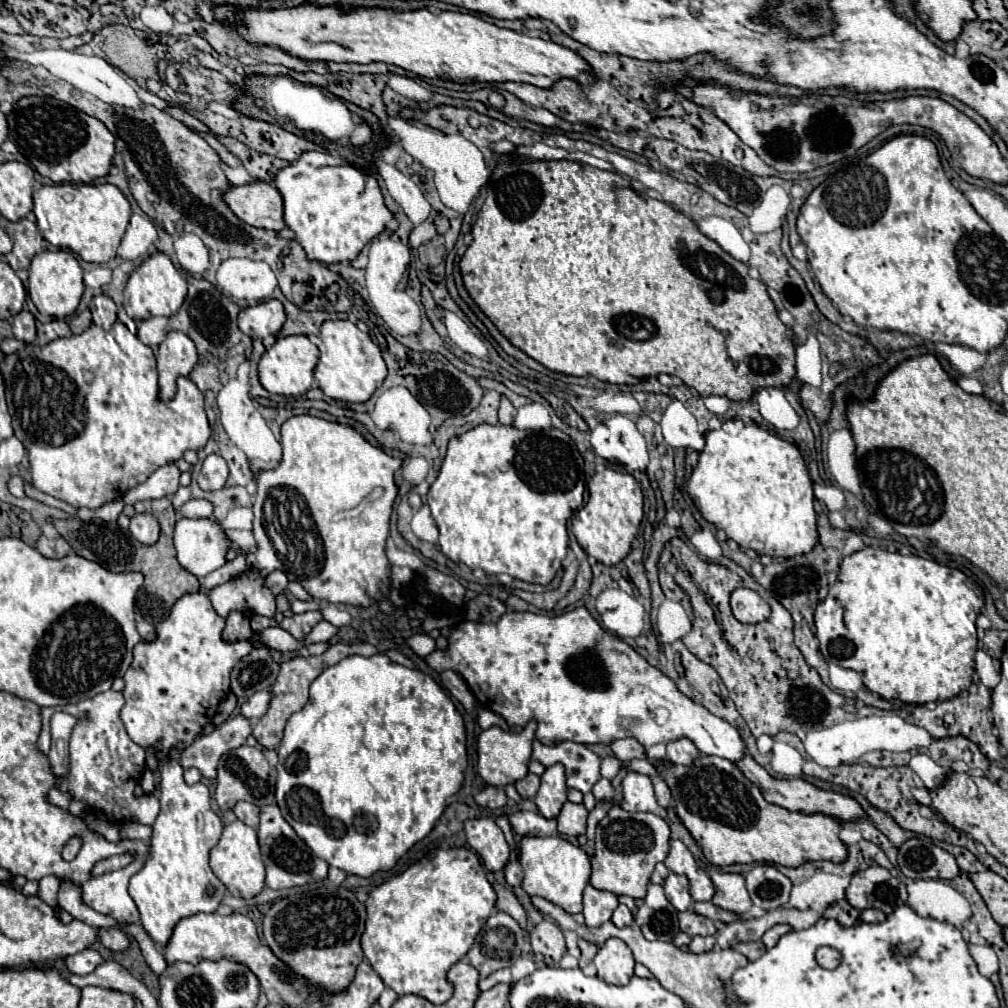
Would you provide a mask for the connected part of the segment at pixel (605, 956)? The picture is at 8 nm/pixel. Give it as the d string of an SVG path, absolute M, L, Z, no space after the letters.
M608 938L602 946L598 946L598 952L594 956L594 964L598 968L598 976L606 980L608 984L626 984L634 976L634 956L630 954L630 948L618 940Z

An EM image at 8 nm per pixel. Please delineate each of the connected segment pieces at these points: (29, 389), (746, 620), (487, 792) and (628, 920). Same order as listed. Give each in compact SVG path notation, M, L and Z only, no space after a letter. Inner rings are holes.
M120 321L109 330L92 324L82 334L56 338L46 346L28 344L22 352L10 354L2 360L2 374L14 436L28 450L34 488L74 508L86 506L96 510L110 500L122 498L156 468L176 462L182 458L184 450L204 448L210 438L204 396L196 384L190 378L178 378L174 400L160 402L154 354ZM86 372L94 372L96 378L89 382ZM76 386L84 400L80 406L76 406Z
M736 588L730 596L732 614L742 624L758 624L770 616L770 606L750 588Z
M486 786L484 790L480 790L476 796L474 796L474 802L480 806L480 808L490 808L490 810L498 810L498 808L504 808L506 806L506 794L504 794L504 788L496 788L496 786Z
M618 904L618 908L616 908L614 914L612 914L612 922L614 922L614 926L618 926L618 928L630 926L630 924L632 924L632 912L630 912L624 904Z

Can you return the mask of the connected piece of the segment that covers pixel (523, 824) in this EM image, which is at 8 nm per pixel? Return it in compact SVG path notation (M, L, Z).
M516 812L508 820L520 836L552 836L558 828L556 818L548 820L538 812Z

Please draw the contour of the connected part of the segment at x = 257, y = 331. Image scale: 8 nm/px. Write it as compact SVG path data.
M280 300L260 302L248 306L238 314L238 326L250 338L266 338L268 334L278 334L286 320Z

